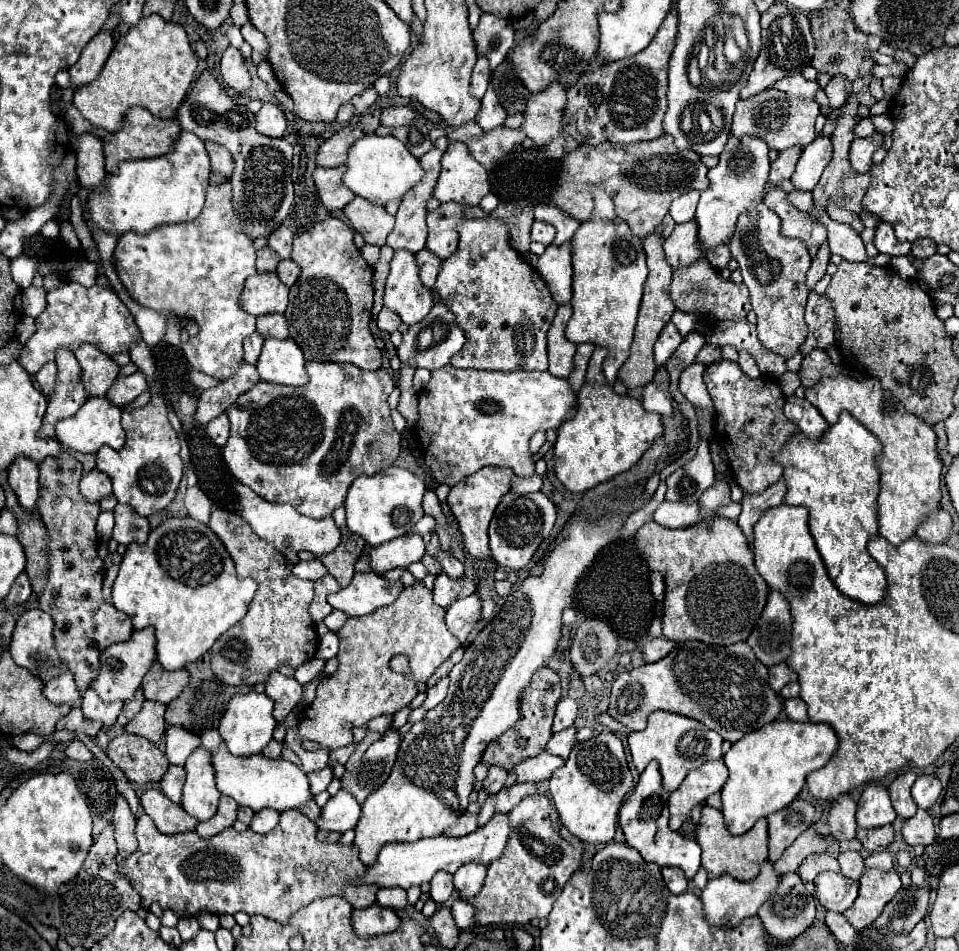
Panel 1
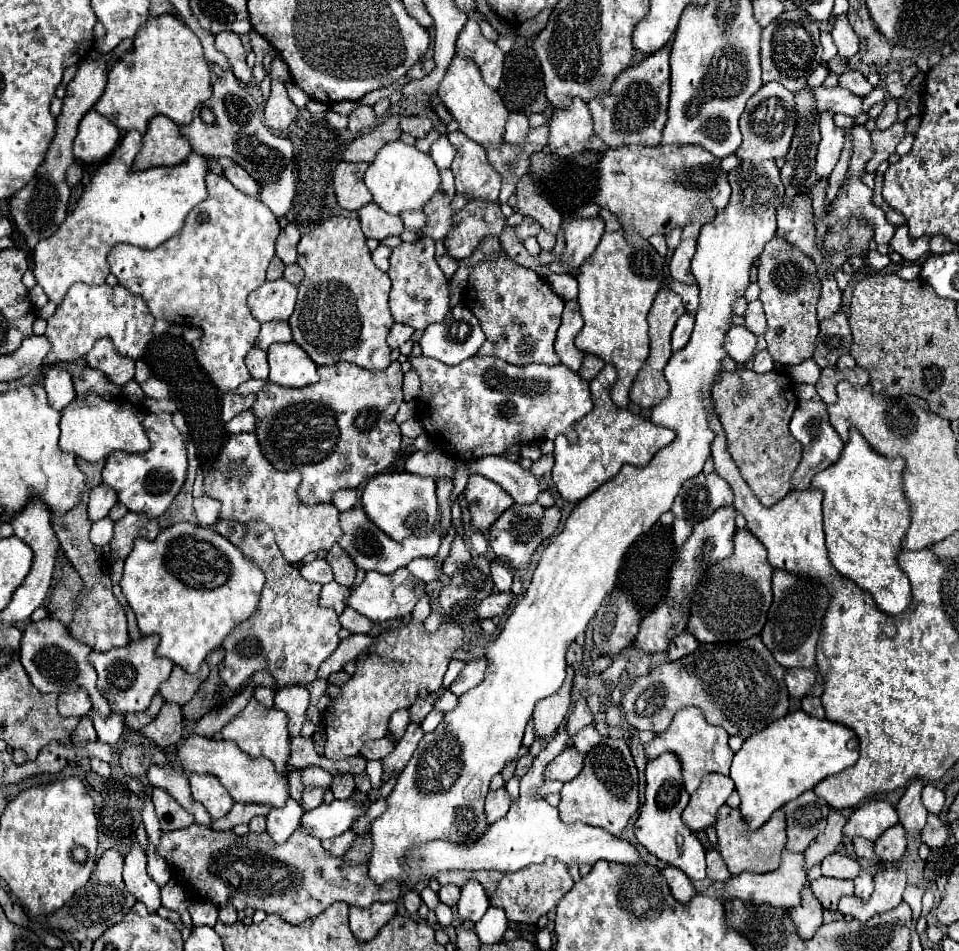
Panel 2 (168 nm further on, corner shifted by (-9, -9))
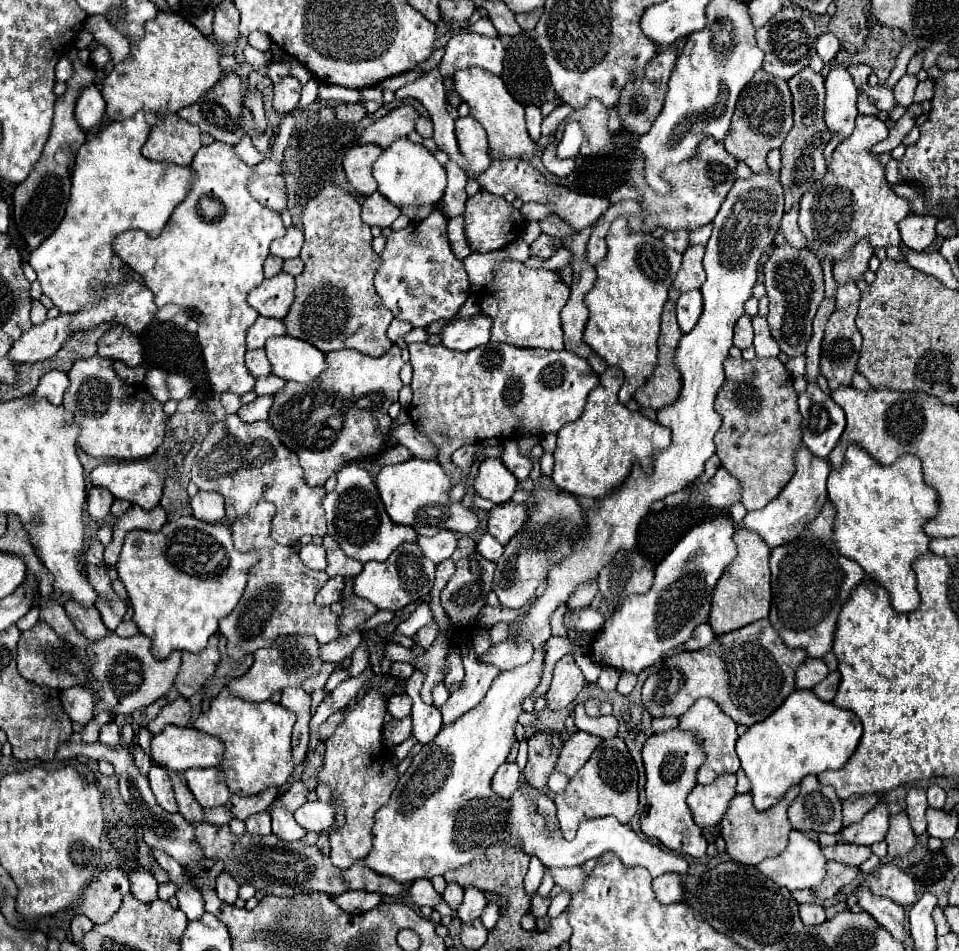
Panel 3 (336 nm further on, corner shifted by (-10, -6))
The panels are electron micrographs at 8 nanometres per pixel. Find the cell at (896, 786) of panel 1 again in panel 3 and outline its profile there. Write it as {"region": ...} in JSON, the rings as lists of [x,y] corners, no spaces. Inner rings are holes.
{"region":[[[912,787],[906,795],[906,813],[916,835],[926,833],[926,817],[924,817],[926,809],[928,809],[926,791],[920,787]]]}

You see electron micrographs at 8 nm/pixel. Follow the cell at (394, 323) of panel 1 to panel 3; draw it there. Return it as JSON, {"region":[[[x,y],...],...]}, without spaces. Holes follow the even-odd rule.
{"region":[[[394,319],[388,327],[388,339],[390,341],[400,341],[408,331],[412,331],[412,325],[408,321],[400,321],[400,319]]]}

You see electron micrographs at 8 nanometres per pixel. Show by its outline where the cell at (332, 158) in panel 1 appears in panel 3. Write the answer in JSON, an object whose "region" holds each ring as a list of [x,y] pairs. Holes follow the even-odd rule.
{"region":[[[402,105],[394,111],[390,111],[386,117],[378,119],[376,123],[372,123],[360,137],[360,145],[378,145],[378,147],[388,147],[394,139],[398,137],[406,137],[412,129],[414,129],[414,121],[416,121],[418,113],[414,107]]]}

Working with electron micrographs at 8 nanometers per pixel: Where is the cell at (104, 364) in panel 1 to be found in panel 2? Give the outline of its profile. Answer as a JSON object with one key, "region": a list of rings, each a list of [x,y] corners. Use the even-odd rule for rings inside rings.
{"region":[[[107,338],[95,342],[91,352],[87,354],[87,362],[91,368],[105,372],[105,376],[119,386],[127,384],[135,374],[135,360],[117,354],[113,342]]]}

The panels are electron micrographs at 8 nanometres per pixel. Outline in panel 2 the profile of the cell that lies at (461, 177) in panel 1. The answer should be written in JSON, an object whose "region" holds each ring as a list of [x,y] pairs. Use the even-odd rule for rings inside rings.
{"region":[[[449,132],[449,142],[457,150],[451,170],[455,174],[457,194],[465,194],[469,200],[487,198],[497,200],[501,176],[487,162],[485,148],[469,140],[463,132]]]}

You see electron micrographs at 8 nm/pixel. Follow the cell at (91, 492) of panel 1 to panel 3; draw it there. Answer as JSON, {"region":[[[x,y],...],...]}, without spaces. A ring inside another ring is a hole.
{"region":[[[92,487],[92,491],[88,493],[88,515],[94,521],[102,521],[110,513],[112,501],[114,501],[114,497],[108,489]]]}

